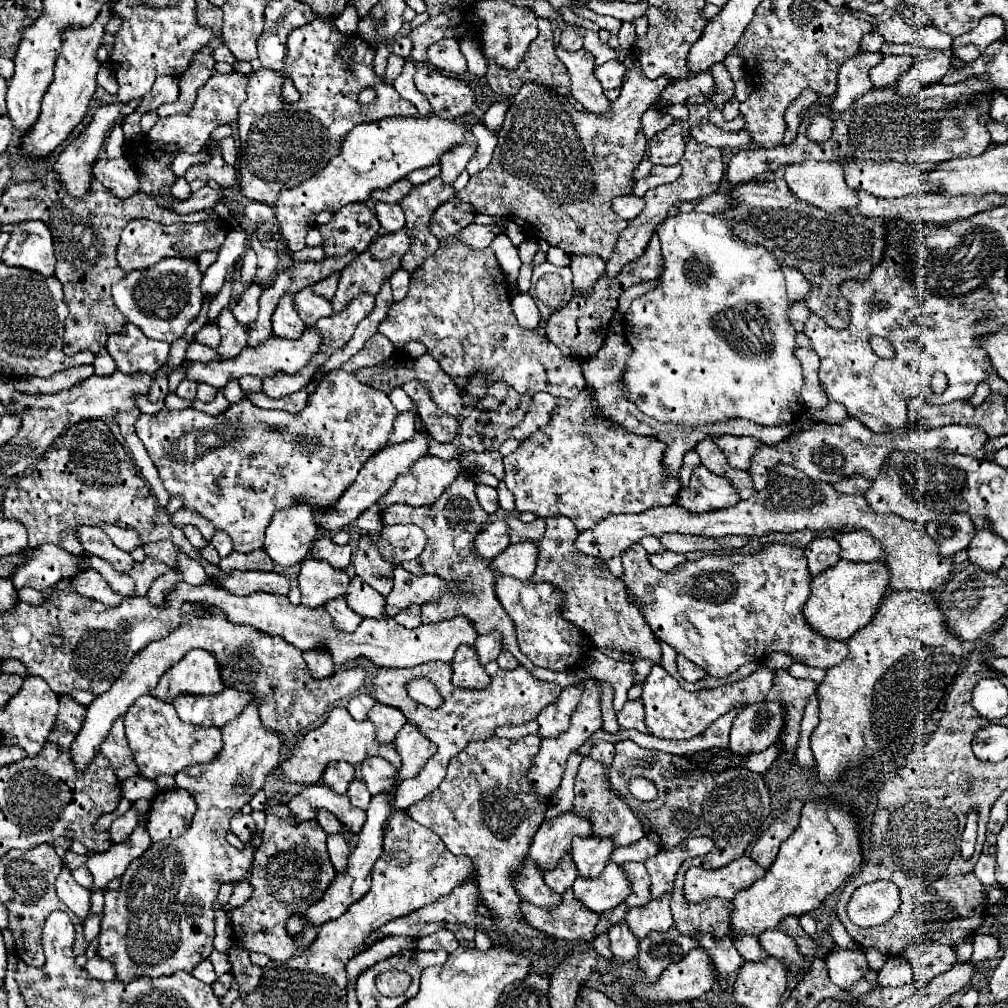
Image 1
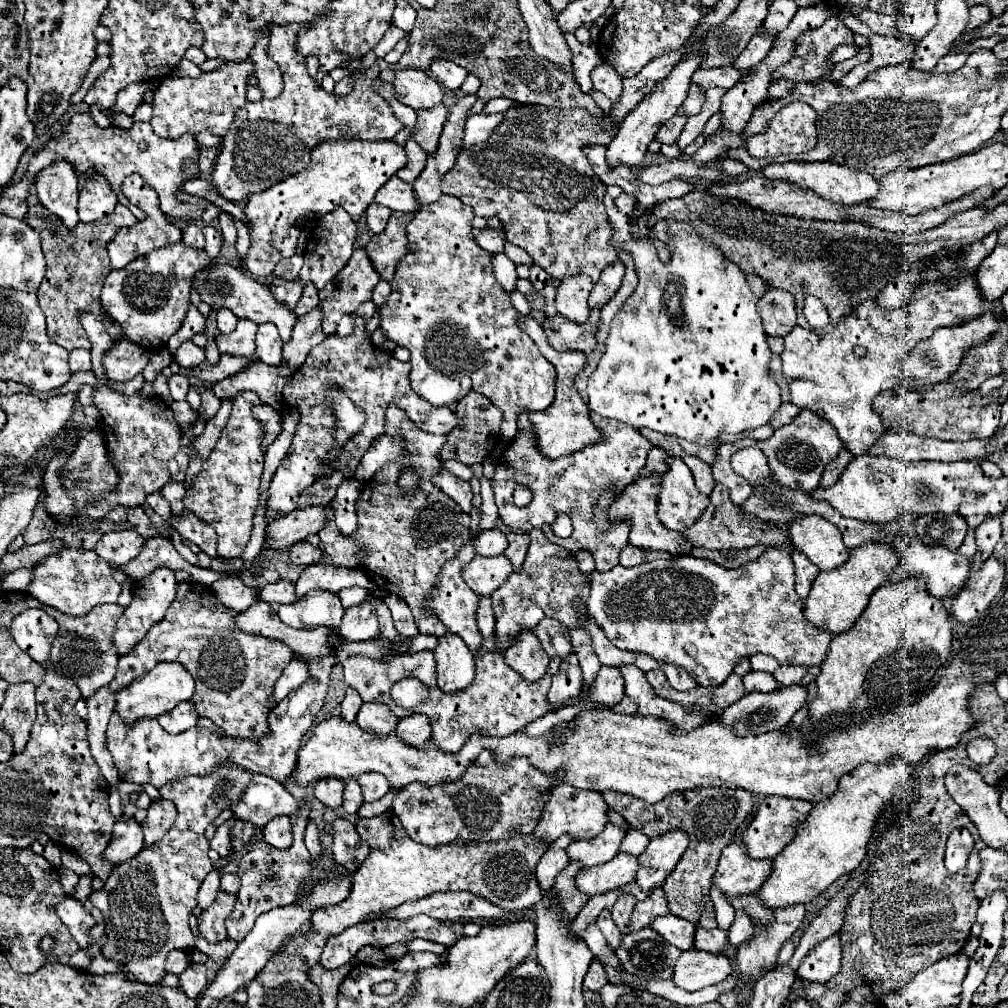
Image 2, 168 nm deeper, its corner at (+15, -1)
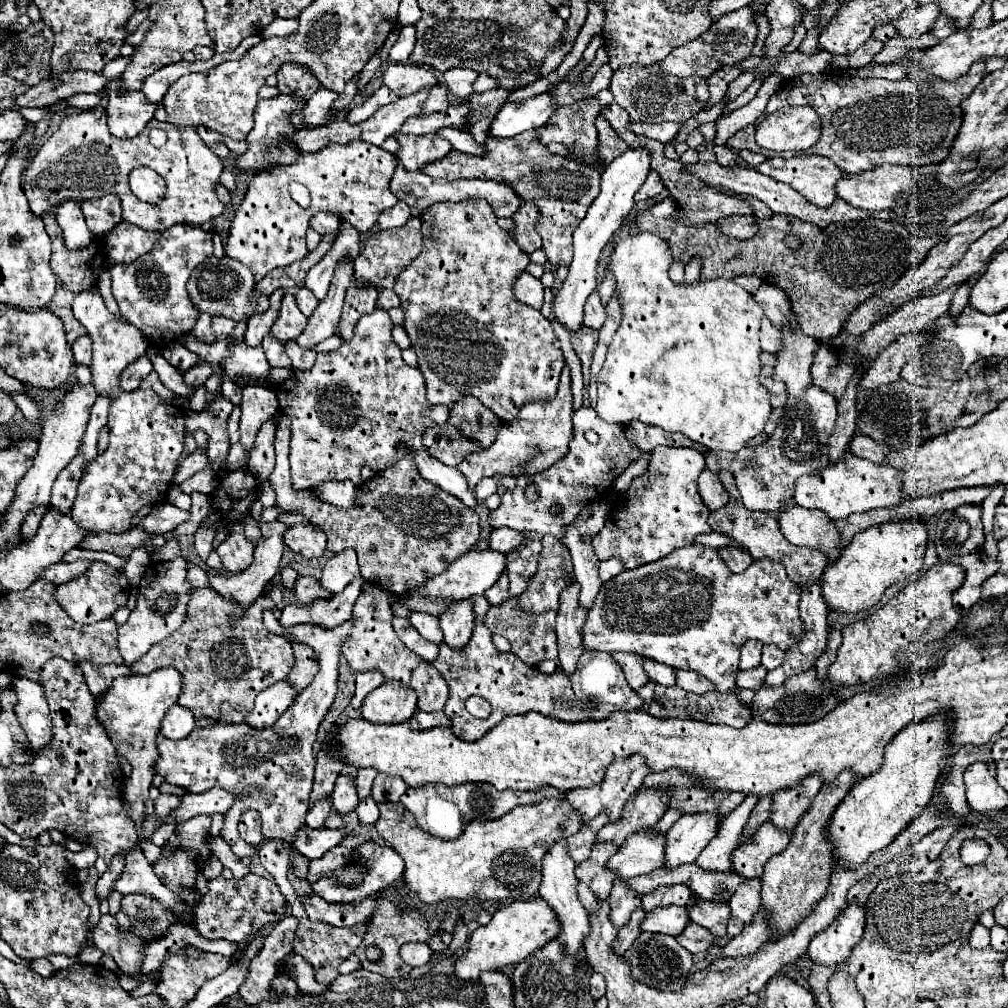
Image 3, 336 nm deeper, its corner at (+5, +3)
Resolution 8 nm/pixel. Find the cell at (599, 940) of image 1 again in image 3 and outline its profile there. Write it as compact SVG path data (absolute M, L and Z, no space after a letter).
M594 971L594 973L592 973L592 977L590 977L590 995L592 995L594 999L598 999L598 997L602 997L602 995L604 995L604 991L606 991L604 977L602 977L602 973Z

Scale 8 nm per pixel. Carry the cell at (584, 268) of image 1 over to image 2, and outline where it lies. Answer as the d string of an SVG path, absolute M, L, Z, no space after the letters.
M572 275L568 279L562 279L554 303L558 313L574 323L586 323L590 315L588 297L592 287L594 283L586 275Z

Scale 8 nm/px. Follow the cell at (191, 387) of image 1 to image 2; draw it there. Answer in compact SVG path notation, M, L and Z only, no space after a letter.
M182 373L172 375L168 379L168 387L170 387L170 393L172 393L174 401L184 401L186 399L186 393L190 389L190 379L186 375L182 375Z

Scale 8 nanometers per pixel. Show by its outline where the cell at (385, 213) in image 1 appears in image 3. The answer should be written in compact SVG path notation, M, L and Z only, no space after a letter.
M398 201L394 207L390 209L384 209L380 213L380 219L378 219L378 225L380 229L392 229L392 227L402 227L410 217L410 207L406 207L406 203Z

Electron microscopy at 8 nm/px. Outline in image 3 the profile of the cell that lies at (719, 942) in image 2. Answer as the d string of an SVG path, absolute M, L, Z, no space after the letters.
M690 923L686 931L678 935L676 939L682 943L682 947L686 947L694 955L706 953L714 945L714 935L706 927L700 927L698 923Z

